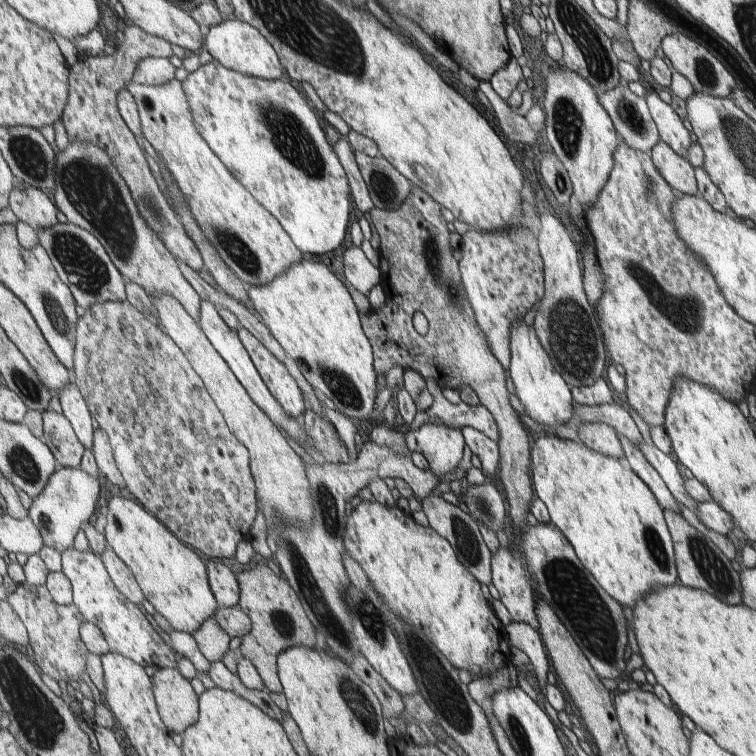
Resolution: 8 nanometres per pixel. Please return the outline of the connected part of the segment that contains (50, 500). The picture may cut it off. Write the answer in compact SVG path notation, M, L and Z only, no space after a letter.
M60 466L54 477L50 479L46 490L37 496L28 510L33 523L39 528L46 546L51 546L59 552L73 547L75 538L83 525L93 522L97 514L97 500L101 495L101 484L95 476L87 474L82 468L65 468Z

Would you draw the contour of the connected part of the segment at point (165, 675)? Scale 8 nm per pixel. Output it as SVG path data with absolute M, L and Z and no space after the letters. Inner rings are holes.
M175 668L152 670L151 682L167 730L183 736L200 720L200 696L191 682Z

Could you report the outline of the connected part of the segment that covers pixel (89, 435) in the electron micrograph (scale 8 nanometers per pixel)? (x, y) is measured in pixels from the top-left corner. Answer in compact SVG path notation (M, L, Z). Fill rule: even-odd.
M75 380L63 392L59 392L59 401L62 411L74 427L79 441L83 442L86 448L93 451L96 430L93 426L93 420L91 420L90 406L87 406L86 399Z

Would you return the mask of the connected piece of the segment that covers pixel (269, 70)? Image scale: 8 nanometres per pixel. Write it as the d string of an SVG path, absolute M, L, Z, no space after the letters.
M225 20L206 31L205 48L209 54L227 68L266 80L286 78L286 70L279 59L278 52L269 40L253 26L241 20Z

